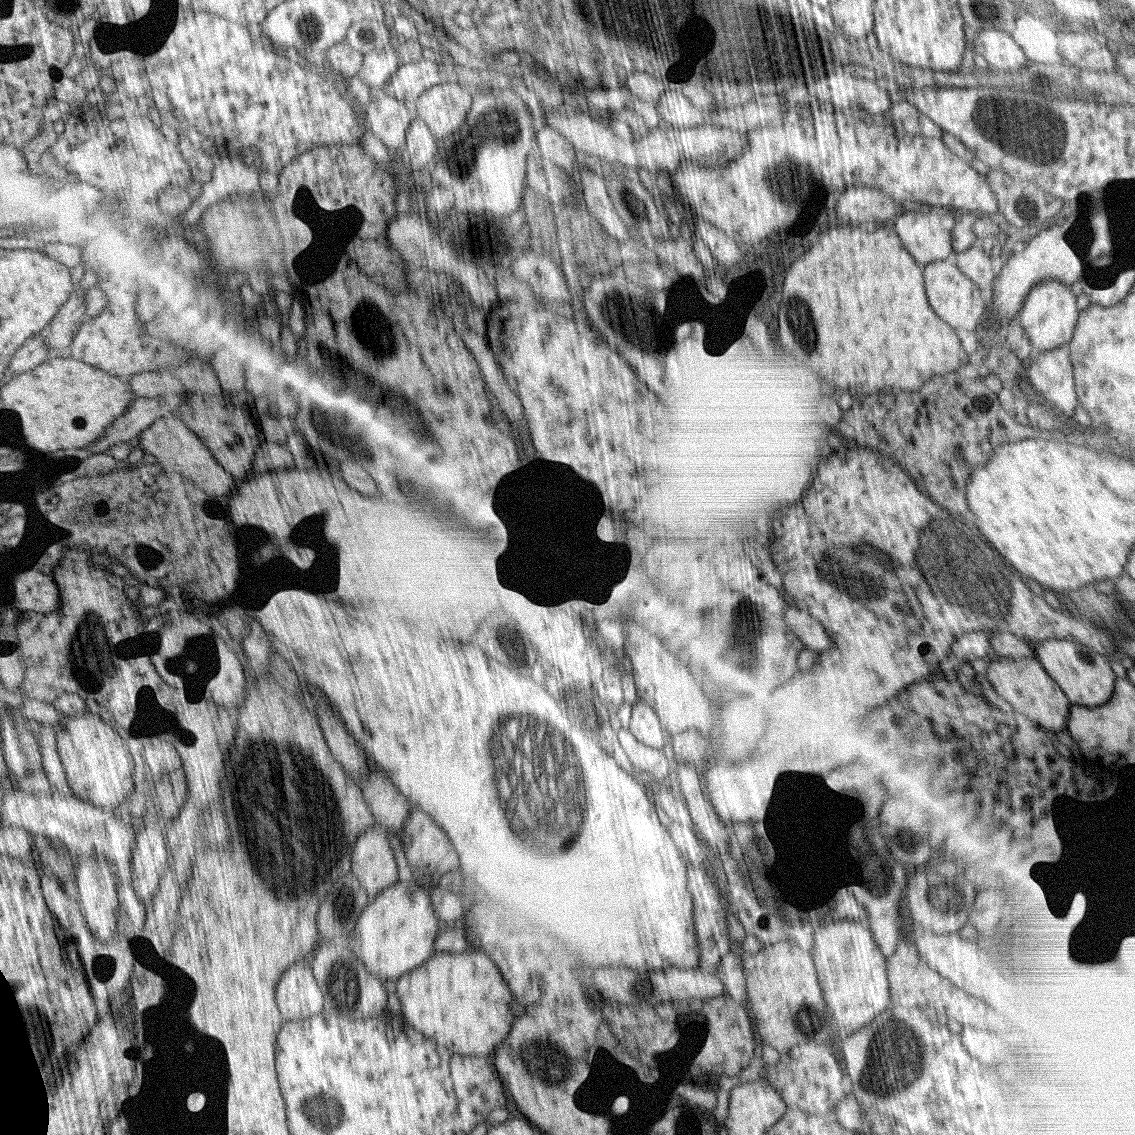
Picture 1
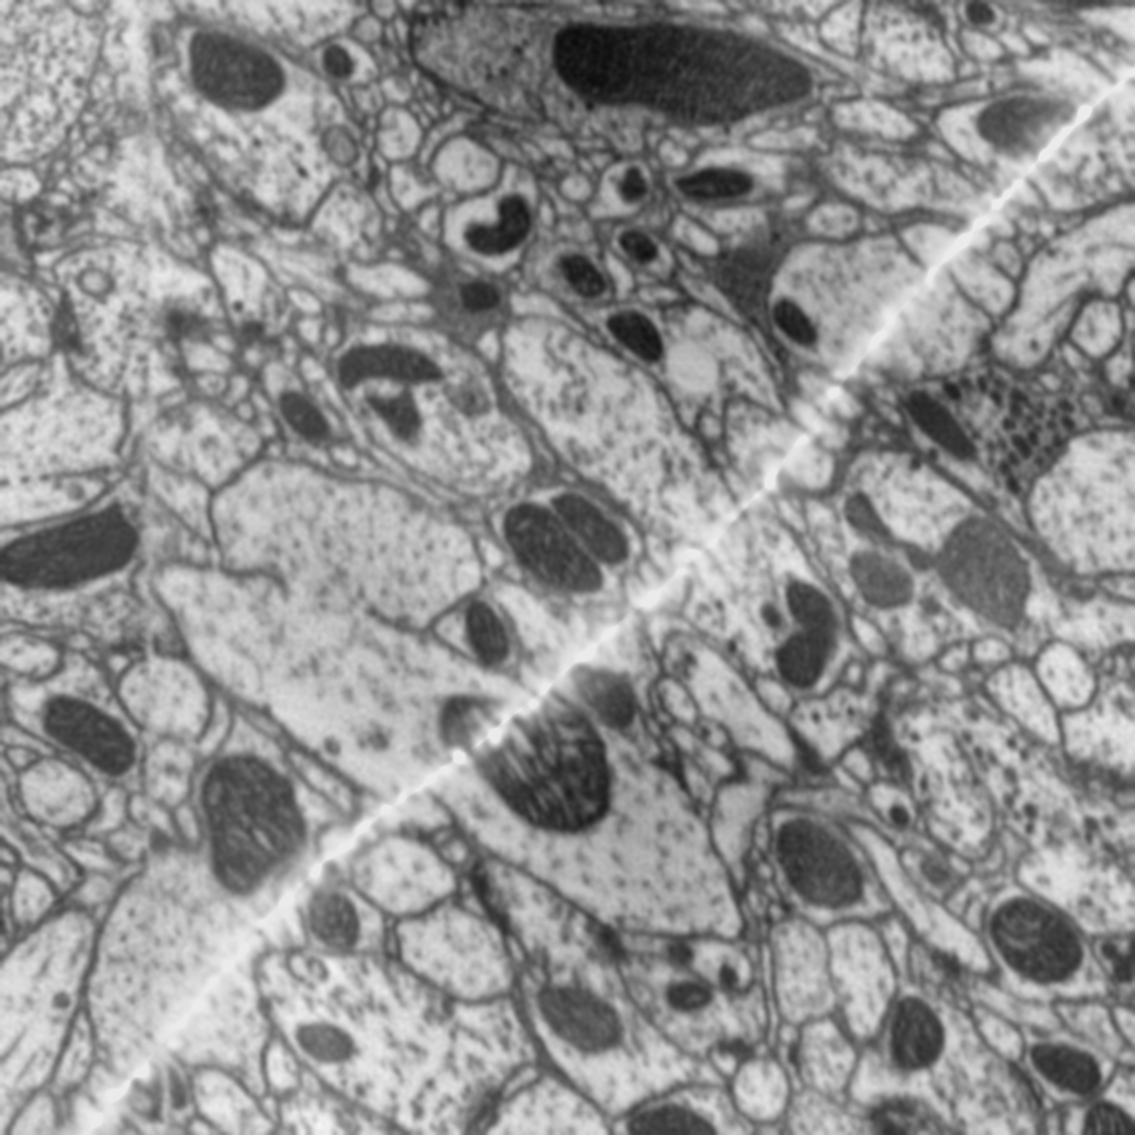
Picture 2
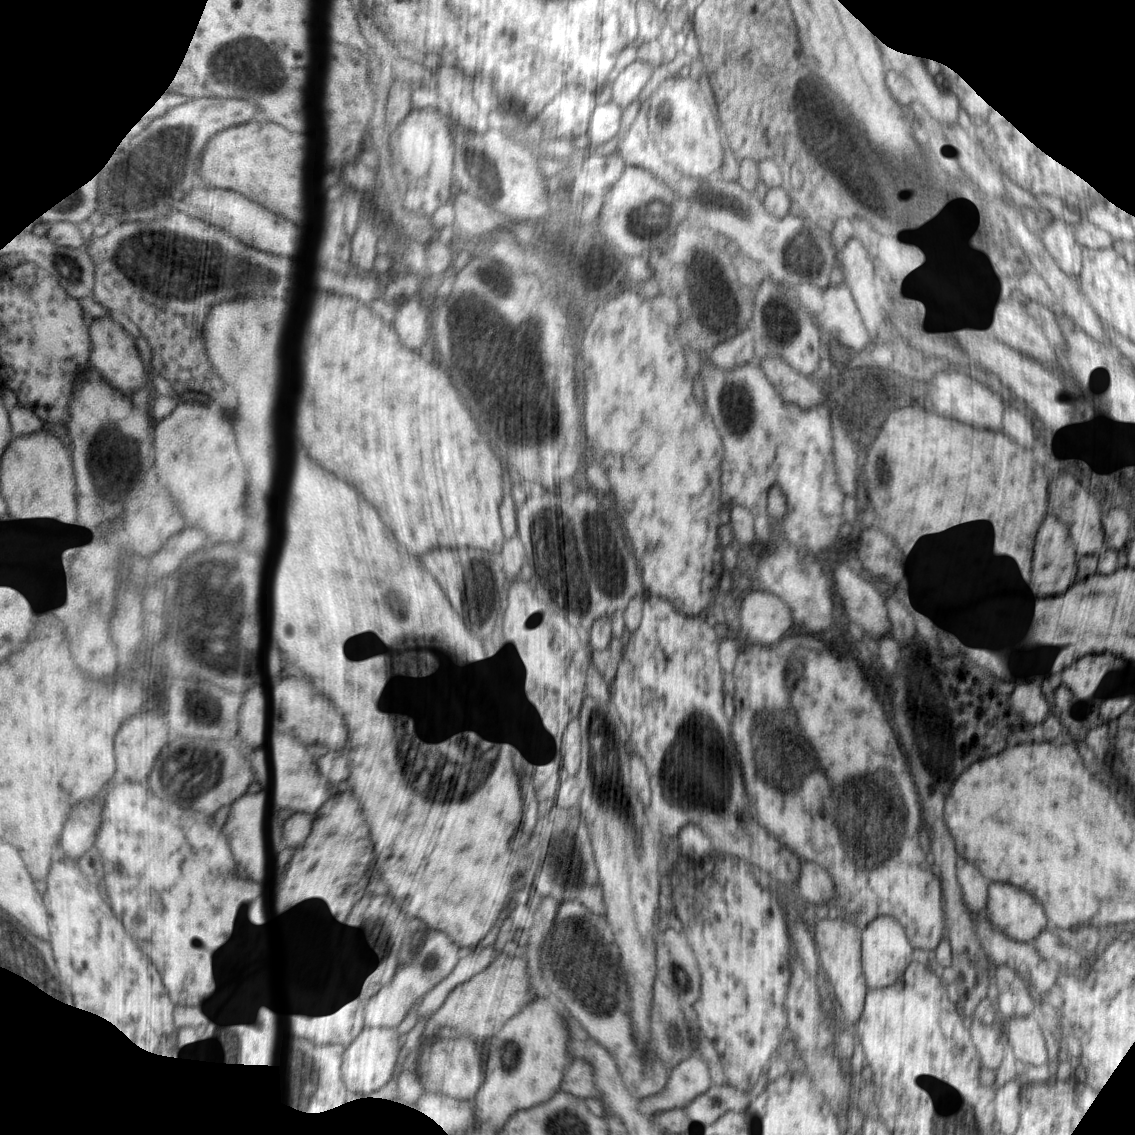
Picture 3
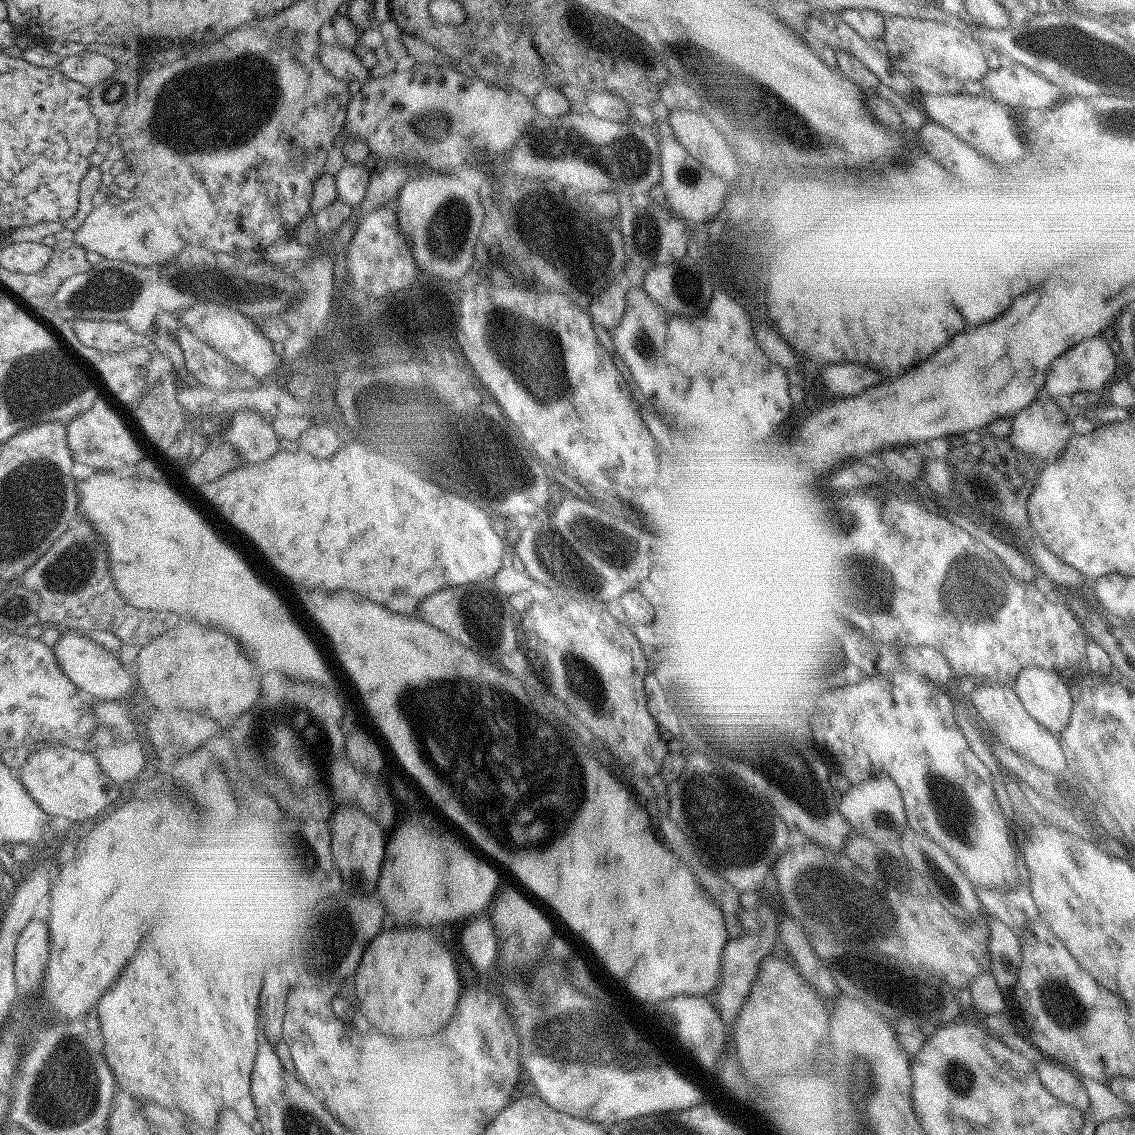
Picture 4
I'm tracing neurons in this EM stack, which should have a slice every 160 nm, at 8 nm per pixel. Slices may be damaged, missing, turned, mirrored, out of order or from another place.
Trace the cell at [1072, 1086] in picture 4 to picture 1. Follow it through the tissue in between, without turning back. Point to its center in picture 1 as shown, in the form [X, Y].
[991, 1049]

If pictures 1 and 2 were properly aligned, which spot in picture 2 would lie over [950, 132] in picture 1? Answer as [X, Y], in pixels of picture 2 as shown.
[951, 150]

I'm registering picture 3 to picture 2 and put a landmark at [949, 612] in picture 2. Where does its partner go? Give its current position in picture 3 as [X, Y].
[819, 830]

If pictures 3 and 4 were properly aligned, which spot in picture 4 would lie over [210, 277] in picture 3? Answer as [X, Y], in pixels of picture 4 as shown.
[124, 533]

